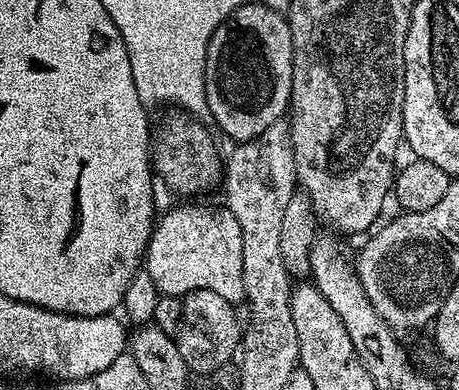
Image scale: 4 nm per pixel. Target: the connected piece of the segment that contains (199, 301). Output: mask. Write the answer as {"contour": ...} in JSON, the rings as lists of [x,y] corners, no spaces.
{"contour":[[[194,290],[186,294],[182,301],[182,321],[175,337],[180,356],[191,373],[214,372],[239,351],[243,329],[241,319],[238,320],[235,312],[237,309],[233,303],[212,290]]]}

